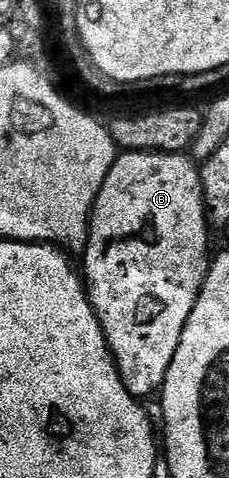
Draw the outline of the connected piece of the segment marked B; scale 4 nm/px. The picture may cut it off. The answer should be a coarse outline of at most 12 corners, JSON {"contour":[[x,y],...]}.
{"contour":[[131,153],[84,284],[124,387],[166,382],[210,269],[202,174]]}

